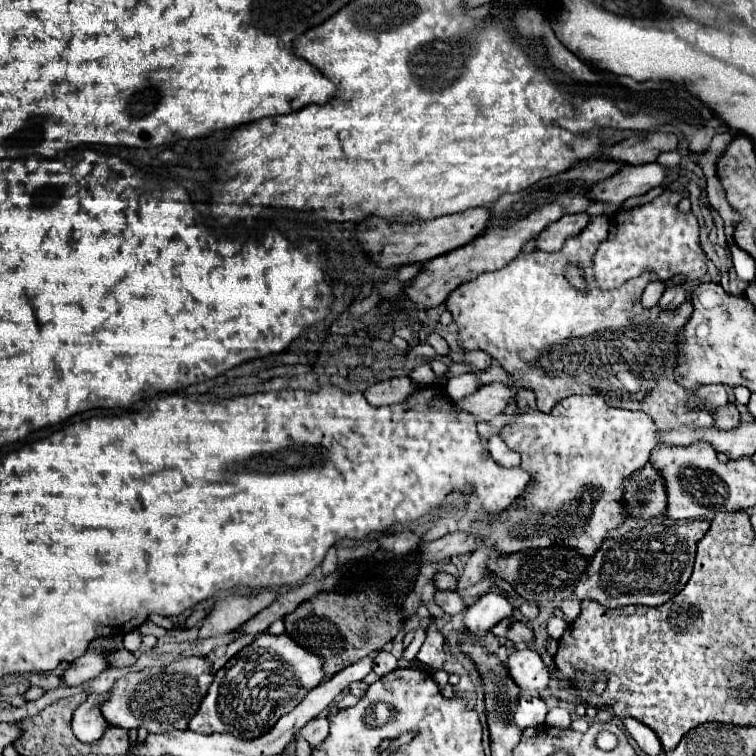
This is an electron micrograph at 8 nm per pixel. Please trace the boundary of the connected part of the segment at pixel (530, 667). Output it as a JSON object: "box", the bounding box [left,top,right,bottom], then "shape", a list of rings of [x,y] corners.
{"box":[508,649,550,691],"shape":[[[534,649],[514,651],[508,659],[508,669],[510,669],[512,679],[516,681],[516,685],[522,691],[526,691],[526,689],[542,691],[542,689],[548,687],[550,671],[542,663],[540,655]]]}

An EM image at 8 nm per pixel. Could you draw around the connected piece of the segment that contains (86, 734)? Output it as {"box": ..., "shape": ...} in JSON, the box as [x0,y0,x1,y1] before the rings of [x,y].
{"box":[72,695,110,743],"shape":[[[88,695],[88,699],[74,711],[72,731],[82,743],[98,741],[104,731],[110,727],[100,713],[100,705],[106,701],[106,695]]]}

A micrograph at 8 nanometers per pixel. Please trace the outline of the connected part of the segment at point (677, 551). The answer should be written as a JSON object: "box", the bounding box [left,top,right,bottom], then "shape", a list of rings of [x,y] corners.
{"box":[574,519,710,607],"shape":[[[696,519],[672,527],[646,525],[644,529],[630,531],[620,537],[604,541],[600,551],[588,563],[586,573],[580,577],[574,593],[582,601],[590,597],[604,607],[624,605],[662,605],[678,595],[688,583],[694,567],[698,541],[706,535],[710,521]]]}

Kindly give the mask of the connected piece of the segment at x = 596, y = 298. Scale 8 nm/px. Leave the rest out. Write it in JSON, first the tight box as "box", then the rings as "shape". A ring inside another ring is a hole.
{"box":[446,215,728,431],"shape":[[[592,215],[588,221],[588,229],[580,233],[580,237],[568,237],[564,249],[556,253],[532,251],[520,253],[506,267],[482,273],[474,281],[462,283],[454,293],[446,299],[446,309],[454,315],[454,323],[458,325],[458,345],[462,351],[484,351],[488,353],[508,375],[514,377],[514,385],[520,389],[530,389],[536,395],[536,405],[542,413],[550,413],[552,407],[570,397],[570,395],[600,395],[612,407],[624,409],[640,409],[648,413],[658,431],[674,429],[674,427],[690,427],[704,429],[712,427],[710,411],[690,411],[686,407],[688,397],[698,395],[710,407],[720,407],[728,403],[728,395],[724,385],[702,385],[694,393],[686,391],[674,379],[674,367],[678,357],[676,333],[692,315],[690,301],[682,303],[676,311],[662,311],[658,307],[642,309],[640,295],[650,279],[650,273],[642,273],[640,277],[628,279],[624,285],[604,291],[594,285],[592,257],[598,245],[608,237],[608,217]],[[568,263],[580,265],[584,269],[584,277],[590,285],[586,293],[578,293],[564,277],[564,269]]]}

